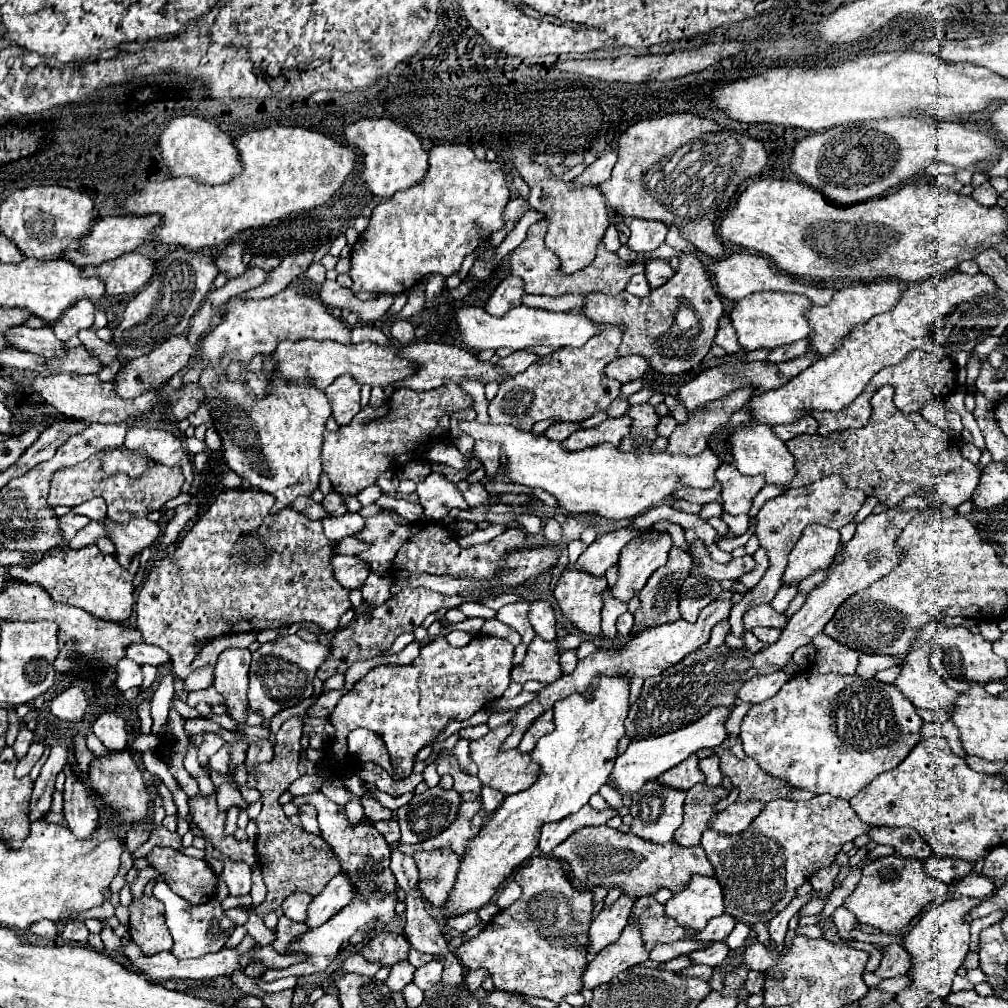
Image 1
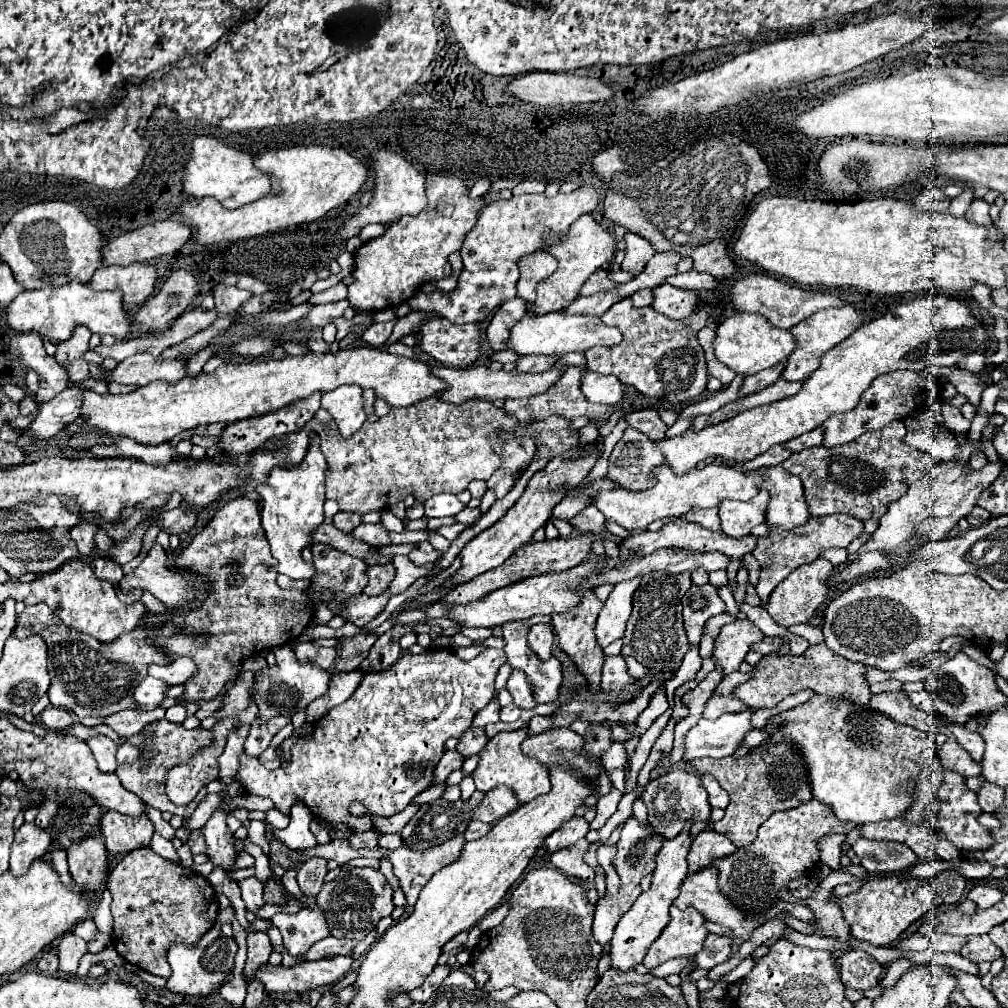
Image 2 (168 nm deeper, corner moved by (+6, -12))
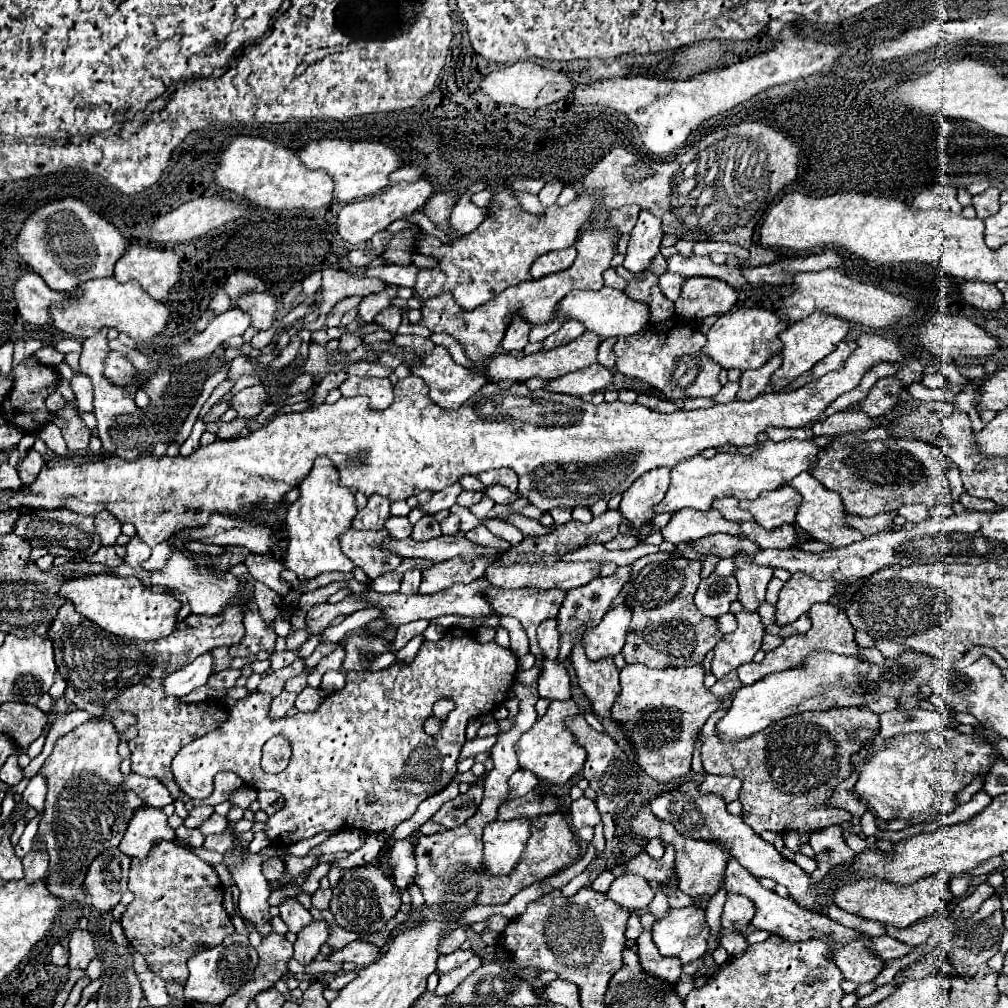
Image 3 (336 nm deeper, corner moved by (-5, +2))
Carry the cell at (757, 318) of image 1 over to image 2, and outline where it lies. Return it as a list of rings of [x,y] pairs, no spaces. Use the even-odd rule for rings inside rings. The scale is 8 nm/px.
[[[736,313],[718,325],[712,347],[714,347],[716,359],[720,363],[724,363],[728,369],[732,369],[734,373],[754,375],[762,369],[782,363],[796,349],[796,341],[792,339],[790,331],[780,331],[780,329],[772,327],[762,315]]]

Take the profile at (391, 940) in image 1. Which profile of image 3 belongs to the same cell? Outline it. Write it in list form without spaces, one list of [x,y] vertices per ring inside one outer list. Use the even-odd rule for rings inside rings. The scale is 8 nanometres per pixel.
[[[353,969],[353,971],[349,971],[349,973],[343,973],[343,975],[337,975],[337,977],[329,983],[329,989],[343,989],[349,981],[355,979],[355,975],[357,975],[357,969]]]

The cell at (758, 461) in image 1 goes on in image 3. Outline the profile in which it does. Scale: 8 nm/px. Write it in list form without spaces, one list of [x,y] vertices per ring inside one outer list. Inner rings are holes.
[[[799,473],[795,479],[789,481],[789,485],[793,489],[797,489],[797,493],[803,497],[799,509],[797,509],[797,525],[803,529],[803,531],[809,531],[813,539],[817,541],[823,541],[823,543],[829,543],[833,547],[843,547],[843,545],[851,545],[855,541],[861,541],[863,535],[859,531],[853,531],[849,527],[843,527],[843,503],[841,503],[841,497],[835,493],[835,491],[829,491],[825,489],[811,473]]]

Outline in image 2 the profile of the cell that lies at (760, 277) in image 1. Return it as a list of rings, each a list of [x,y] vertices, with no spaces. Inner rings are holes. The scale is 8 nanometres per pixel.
[[[746,275],[742,279],[736,281],[734,289],[732,289],[732,301],[736,305],[738,311],[744,313],[758,313],[762,317],[768,319],[768,323],[772,323],[778,329],[790,329],[794,325],[798,325],[800,321],[808,319],[812,313],[820,311],[820,309],[828,309],[828,307],[842,307],[848,305],[846,301],[842,301],[840,297],[832,295],[832,293],[822,293],[822,291],[812,291],[812,289],[802,289],[796,285],[790,285],[786,281],[778,281],[774,277],[768,275]]]

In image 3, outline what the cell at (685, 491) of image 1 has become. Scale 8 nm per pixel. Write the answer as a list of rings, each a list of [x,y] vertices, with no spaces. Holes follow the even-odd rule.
[[[723,497],[723,499],[715,499],[711,507],[717,509],[717,511],[719,511],[725,519],[729,519],[729,521],[753,521],[751,513],[739,509],[737,503],[739,503],[739,501],[737,501],[735,497]]]

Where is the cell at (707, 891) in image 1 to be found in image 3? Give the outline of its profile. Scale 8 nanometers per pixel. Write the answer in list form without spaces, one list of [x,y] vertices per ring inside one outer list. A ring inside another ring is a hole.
[[[697,905],[671,909],[671,913],[653,925],[653,939],[661,955],[679,957],[681,963],[691,963],[707,951],[709,927],[705,911]]]

